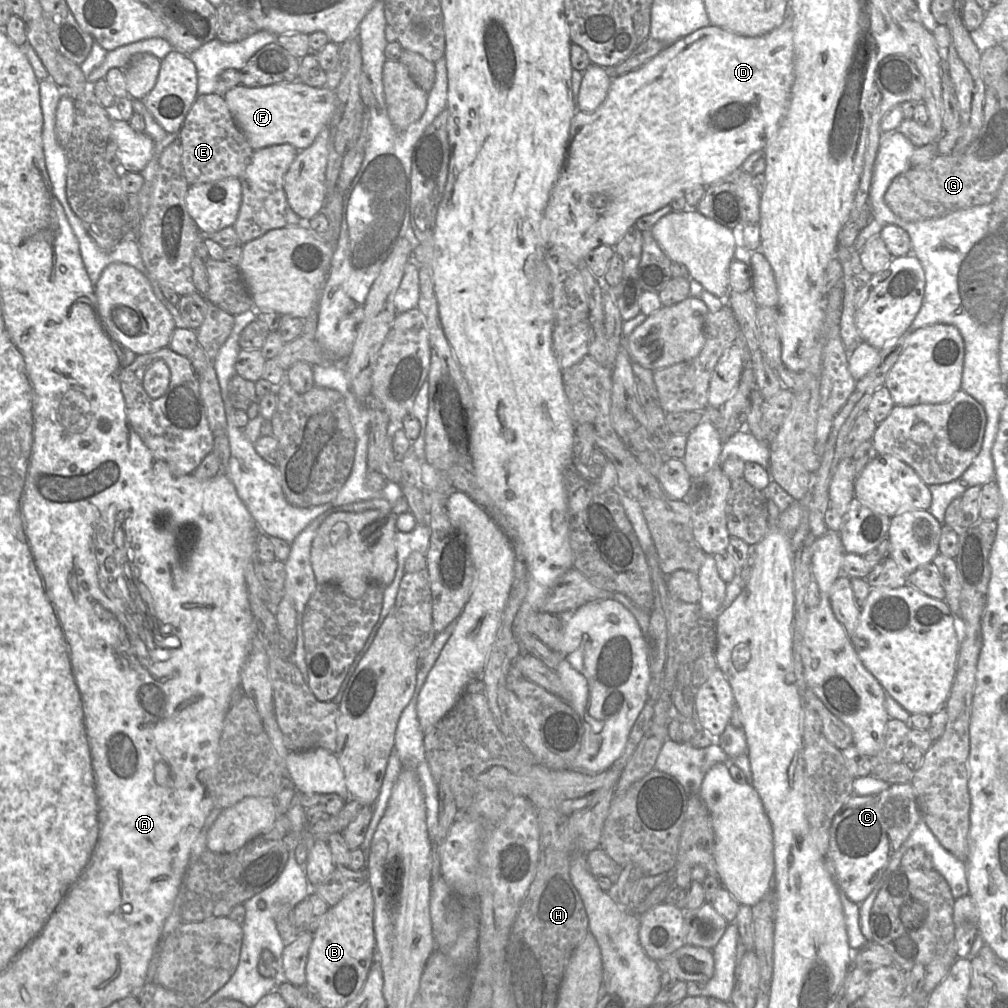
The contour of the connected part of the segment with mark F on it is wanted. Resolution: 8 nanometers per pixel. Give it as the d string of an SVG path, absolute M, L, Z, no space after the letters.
M301 81L261 87L240 84L228 90L223 97L253 150L280 144L290 144L298 151L306 149L320 131L329 126L335 108L335 91L311 87Z

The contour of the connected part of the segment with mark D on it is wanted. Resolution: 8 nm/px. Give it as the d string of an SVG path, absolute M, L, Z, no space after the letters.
M793 11L791 12L791 17L785 18L784 22L781 26L774 29L773 31L762 35L758 37L745 37L738 34L735 34L731 31L725 30L723 28L709 25L707 27L701 28L694 33L679 39L674 44L665 46L665 48L657 54L655 57L650 59L648 62L646 62L644 65L642 65L640 68L631 71L629 73L626 73L624 75L620 75L618 77L614 77L607 95L607 98L603 102L603 104L595 111L589 112L589 113L582 113L582 112L576 112L574 115L574 118L572 120L572 124L570 127L570 137L568 139L567 144L567 153L566 153L566 163L565 167L554 185L548 203L546 205L544 216L541 223L541 230L542 230L542 239L546 243L546 246L548 247L561 247L567 251L567 255L569 256L570 260L579 268L582 277L584 279L585 284L585 290L588 298L588 305L590 310L590 316L589 320L591 323L591 327L603 327L604 324L604 309L603 309L603 299L602 299L602 288L601 288L601 279L603 278L596 278L588 266L585 263L585 258L587 254L592 251L593 249L601 246L601 245L610 245L615 246L624 236L628 228L631 226L634 226L636 220L644 215L654 213L655 211L659 210L660 208L664 207L667 204L670 204L671 201L677 197L678 195L684 195L685 192L690 189L693 186L696 185L704 185L709 186L719 180L724 180L726 177L728 177L731 173L733 173L735 170L741 167L743 161L747 158L748 155L753 153L756 150L763 149L764 146L767 144L767 142L770 140L770 138L776 133L778 130L778 127L786 113L786 110L788 108L788 102L790 99L790 93L791 88L794 80L794 22L793 22Z

